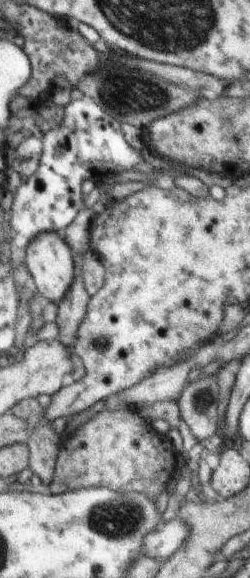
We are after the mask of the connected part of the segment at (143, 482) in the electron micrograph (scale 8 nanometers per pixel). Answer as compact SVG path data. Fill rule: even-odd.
M103 409L72 435L63 434L47 492L59 494L76 488L105 487L132 490L155 499L162 485L172 482L175 453L158 424L147 423L126 409Z

